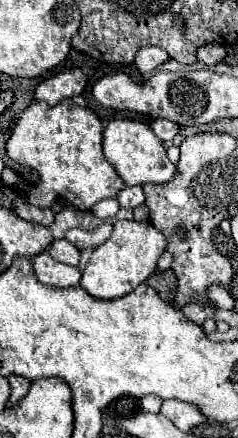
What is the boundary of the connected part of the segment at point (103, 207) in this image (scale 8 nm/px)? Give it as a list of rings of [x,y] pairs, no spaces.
[[[108,198],[108,200],[102,200],[102,202],[94,204],[92,206],[92,214],[96,214],[98,218],[112,218],[112,216],[116,216],[118,208],[120,208],[118,200],[116,198]]]

